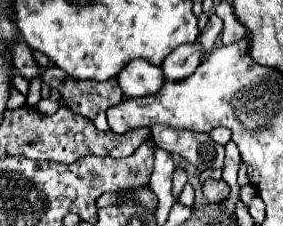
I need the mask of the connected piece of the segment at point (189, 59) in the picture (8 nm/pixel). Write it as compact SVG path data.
M198 41L194 43L188 43L188 45L180 45L180 49L172 51L166 61L162 63L162 71L164 71L164 77L168 81L180 81L180 79L186 79L188 75L194 73L194 69L200 65L202 61L202 45Z

